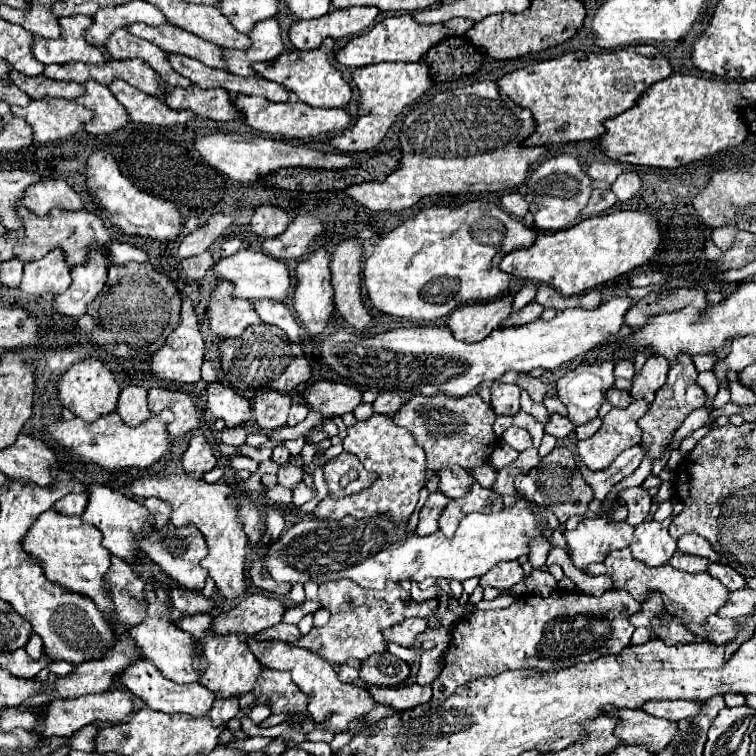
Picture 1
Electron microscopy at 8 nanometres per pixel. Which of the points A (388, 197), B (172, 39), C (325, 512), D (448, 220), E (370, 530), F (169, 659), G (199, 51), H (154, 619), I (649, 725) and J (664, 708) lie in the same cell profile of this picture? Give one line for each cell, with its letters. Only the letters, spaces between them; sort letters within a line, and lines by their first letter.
A
B G
C
D
E
F H
I
J

